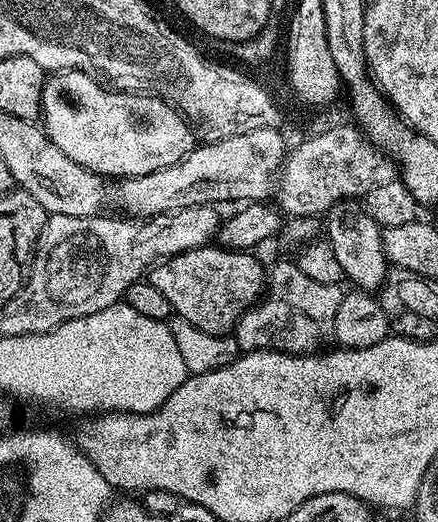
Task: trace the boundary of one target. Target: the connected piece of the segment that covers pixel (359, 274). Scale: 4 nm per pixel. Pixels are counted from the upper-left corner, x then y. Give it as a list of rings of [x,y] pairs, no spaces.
[[[353,200],[335,203],[324,215],[323,230],[329,233],[327,241],[331,252],[335,252],[335,257],[339,259],[342,275],[346,279],[350,278],[354,287],[366,292],[380,291],[391,269],[391,263],[383,252],[382,227],[371,220],[364,205]]]

